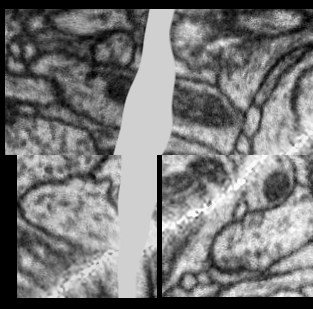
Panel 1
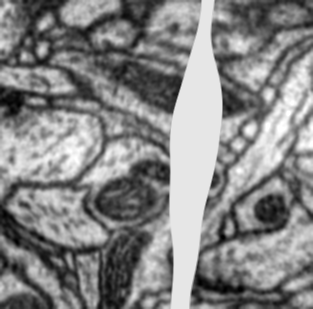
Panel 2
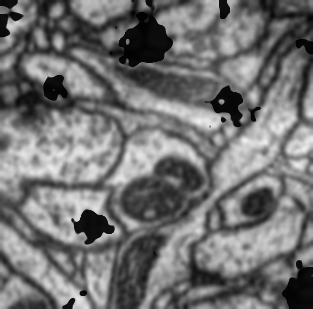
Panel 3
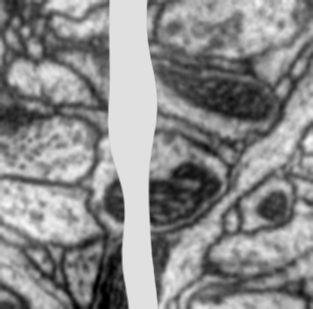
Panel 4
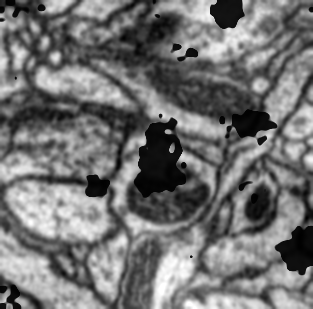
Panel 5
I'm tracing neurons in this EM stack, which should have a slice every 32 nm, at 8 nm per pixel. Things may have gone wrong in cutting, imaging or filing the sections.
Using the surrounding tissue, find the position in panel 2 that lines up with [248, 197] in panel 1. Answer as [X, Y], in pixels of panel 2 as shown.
[236, 218]

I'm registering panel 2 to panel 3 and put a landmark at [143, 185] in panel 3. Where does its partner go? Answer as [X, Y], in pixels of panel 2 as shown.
[118, 186]

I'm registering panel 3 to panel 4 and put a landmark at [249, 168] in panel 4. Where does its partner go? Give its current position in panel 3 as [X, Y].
[232, 165]

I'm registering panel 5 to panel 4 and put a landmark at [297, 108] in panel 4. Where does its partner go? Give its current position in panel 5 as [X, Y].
[272, 103]

